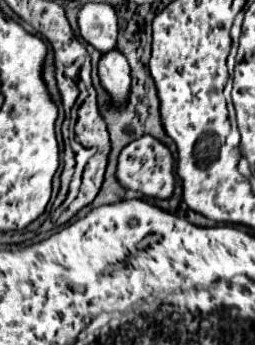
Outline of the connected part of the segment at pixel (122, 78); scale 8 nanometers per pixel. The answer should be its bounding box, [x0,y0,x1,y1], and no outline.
[99,50,131,108]

